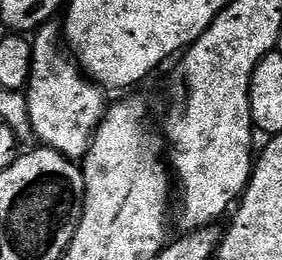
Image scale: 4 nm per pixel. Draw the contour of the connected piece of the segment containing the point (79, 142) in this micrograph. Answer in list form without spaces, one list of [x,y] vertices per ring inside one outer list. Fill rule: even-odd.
[[[52,22],[45,24],[30,40],[32,71],[26,85],[29,120],[33,137],[43,147],[53,148],[69,160],[80,162],[104,122],[104,113],[110,107],[110,100],[104,97],[107,96],[105,89],[89,79],[81,65],[66,51],[61,29],[54,25]]]

